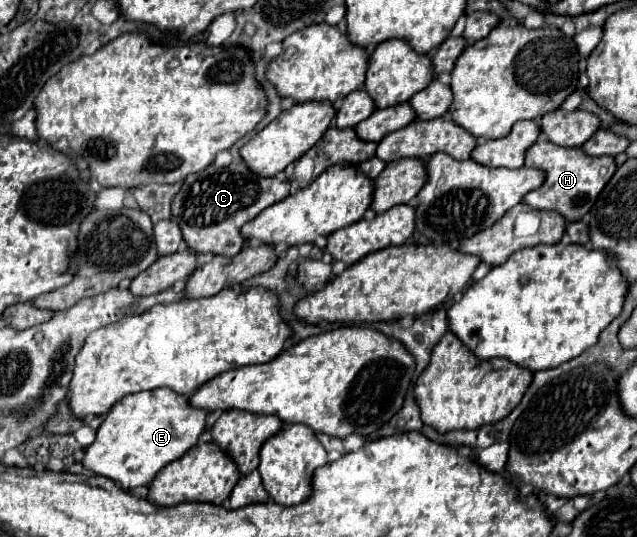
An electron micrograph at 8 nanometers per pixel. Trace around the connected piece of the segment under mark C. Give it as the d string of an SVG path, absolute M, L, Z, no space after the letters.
M236 151L232 163L238 165L228 165L222 169L210 165L204 171L188 175L172 201L172 219L178 223L182 239L194 253L214 253L234 257L244 243L244 239L240 237L240 227L250 219L254 219L266 207L290 195L292 185L288 181L274 181L276 177L266 179L254 175L236 155Z

